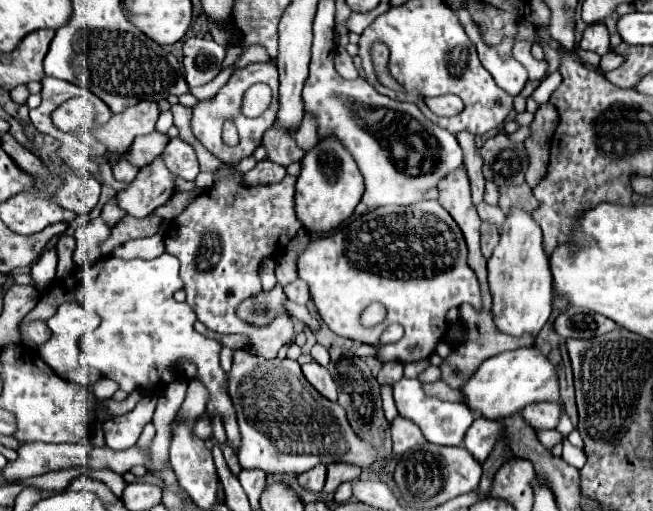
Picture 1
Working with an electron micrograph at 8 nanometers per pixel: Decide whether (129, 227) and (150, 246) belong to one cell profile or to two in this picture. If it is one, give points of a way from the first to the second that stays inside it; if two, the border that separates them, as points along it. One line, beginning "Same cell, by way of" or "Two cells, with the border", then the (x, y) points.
Two cells, with the border (110, 256), (114, 247), (134, 239), (151, 237), (158, 232)

